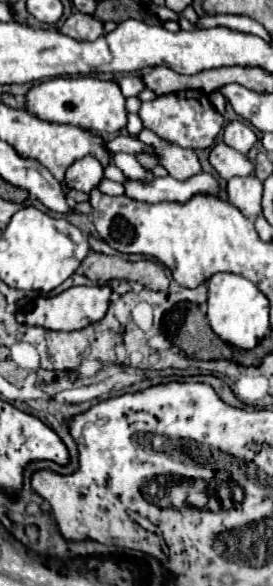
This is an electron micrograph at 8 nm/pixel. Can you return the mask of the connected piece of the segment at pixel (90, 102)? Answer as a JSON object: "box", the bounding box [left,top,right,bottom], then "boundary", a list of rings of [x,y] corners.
{"box":[24,78,126,134],"boundary":[[[52,78],[44,80],[38,86],[32,86],[24,96],[24,108],[32,116],[56,122],[56,124],[72,124],[84,130],[92,130],[98,134],[112,134],[126,126],[126,98],[120,92],[120,86],[114,80],[96,80],[96,78]]]}

